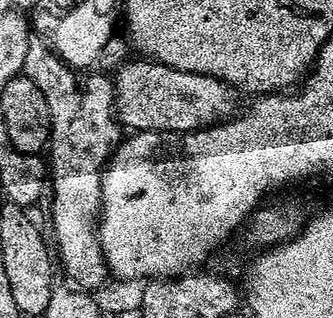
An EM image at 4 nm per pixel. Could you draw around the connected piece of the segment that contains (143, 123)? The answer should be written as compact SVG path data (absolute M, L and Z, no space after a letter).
M127 60L114 70L114 117L121 127L132 132L157 130L159 134L189 134L191 130L204 130L207 126L215 126L216 123L233 117L234 90L228 83L219 82L205 74L175 70L161 62L139 61Z

